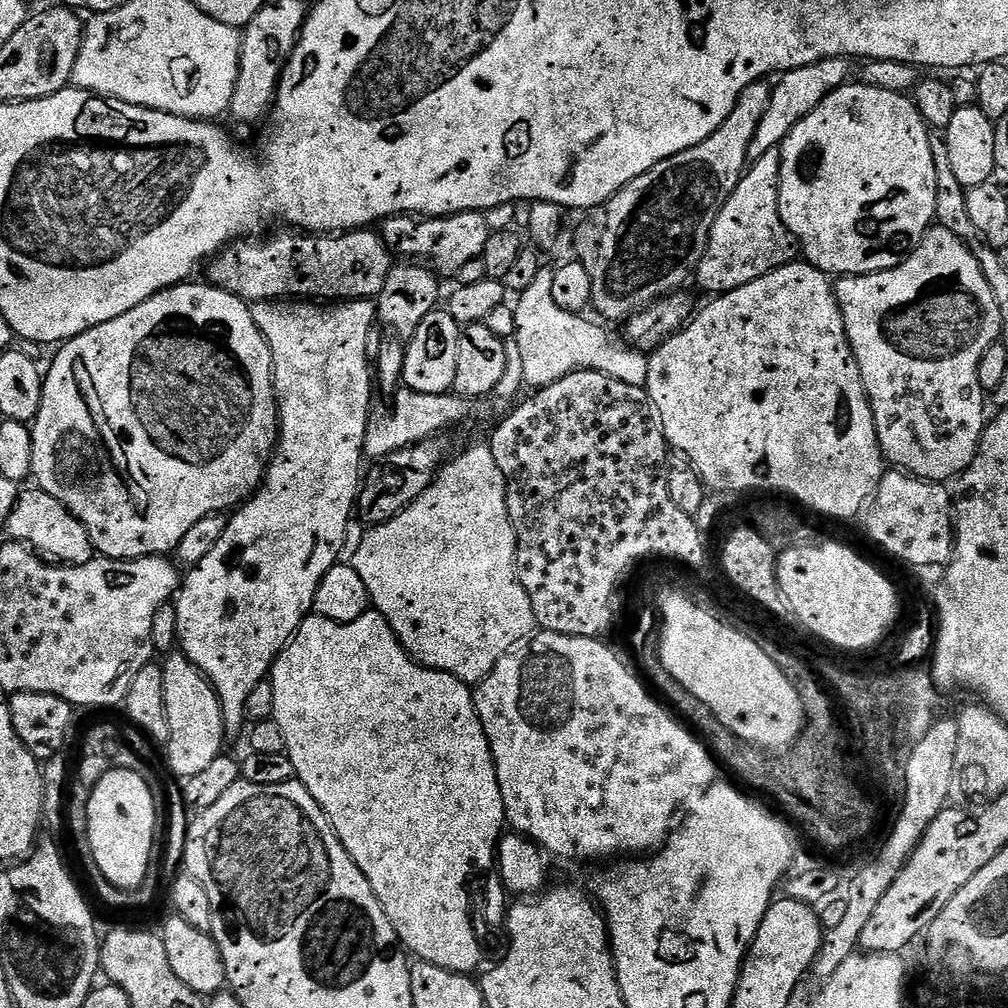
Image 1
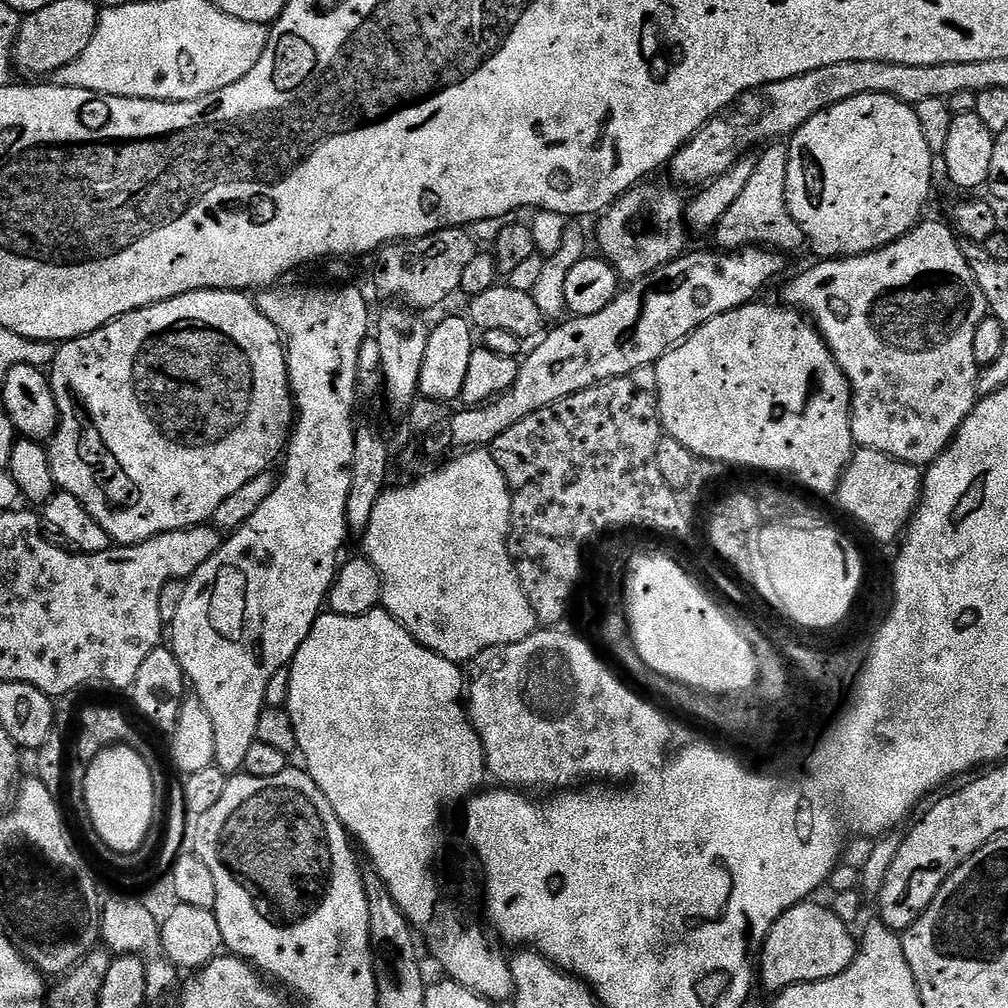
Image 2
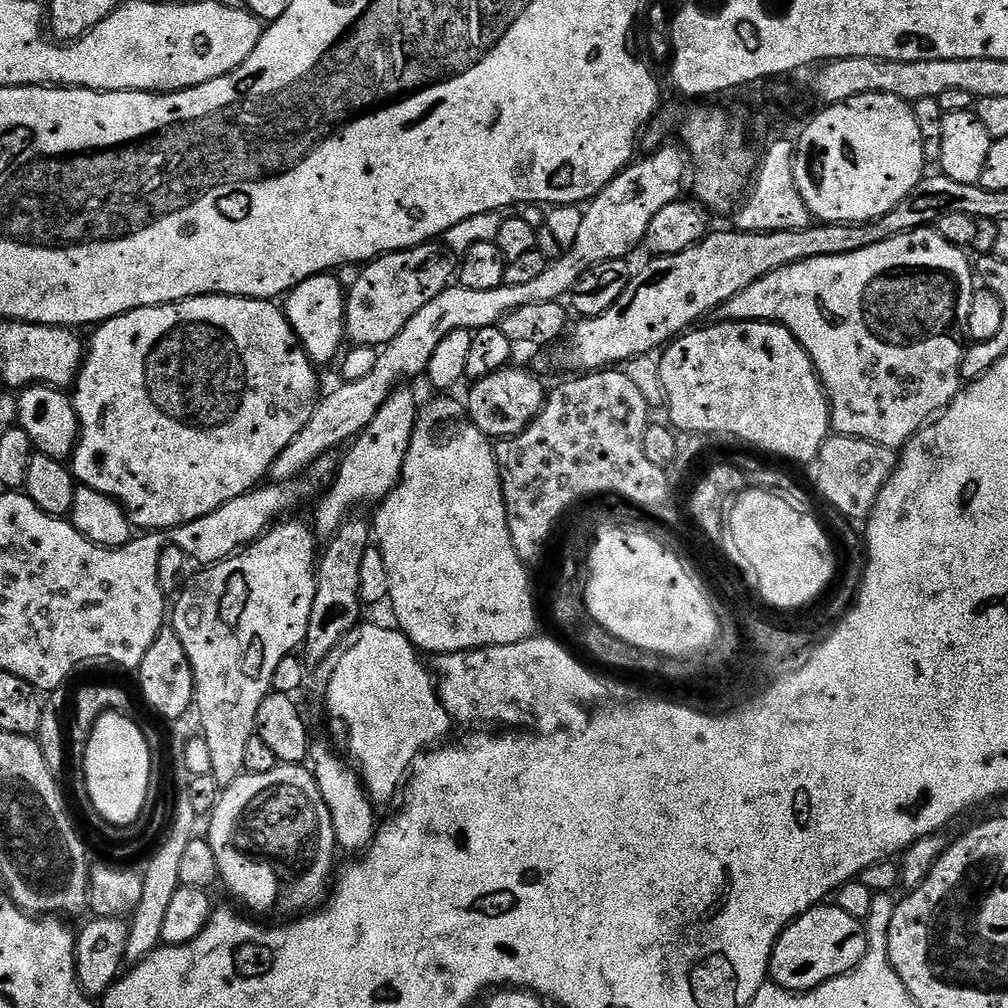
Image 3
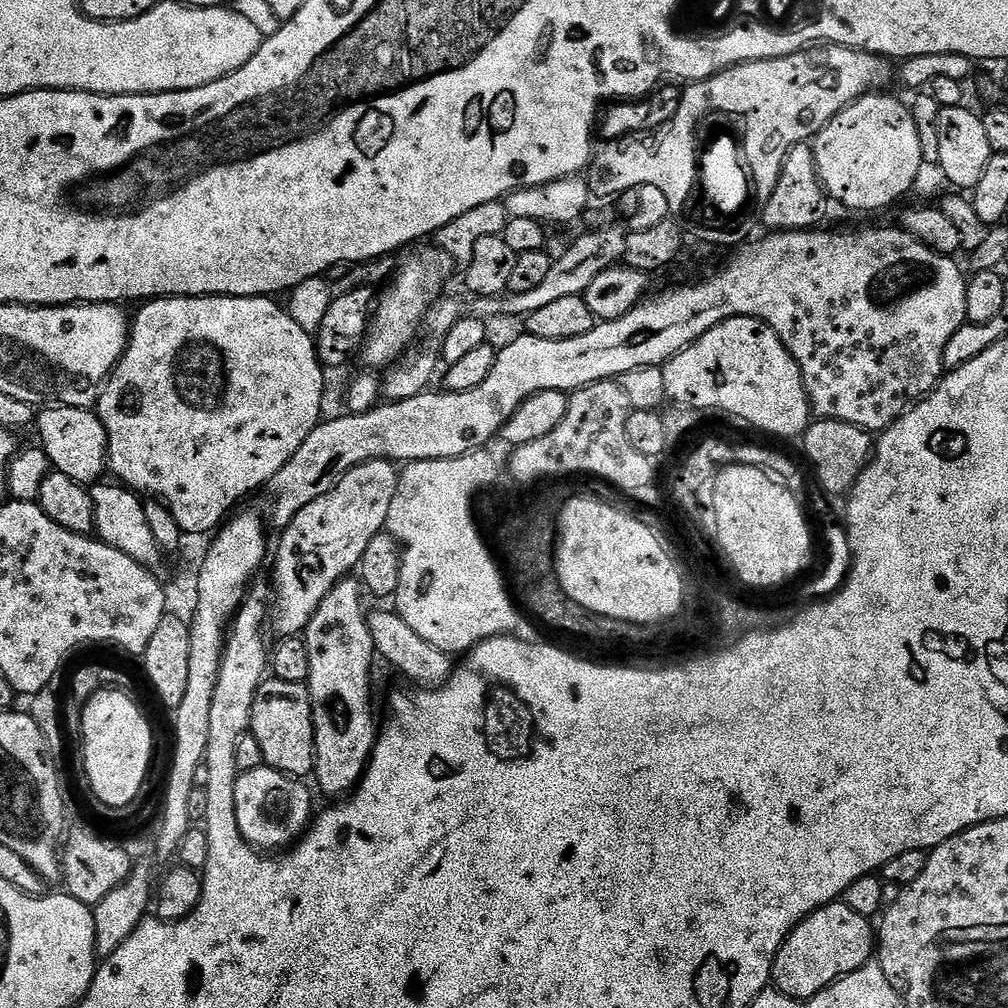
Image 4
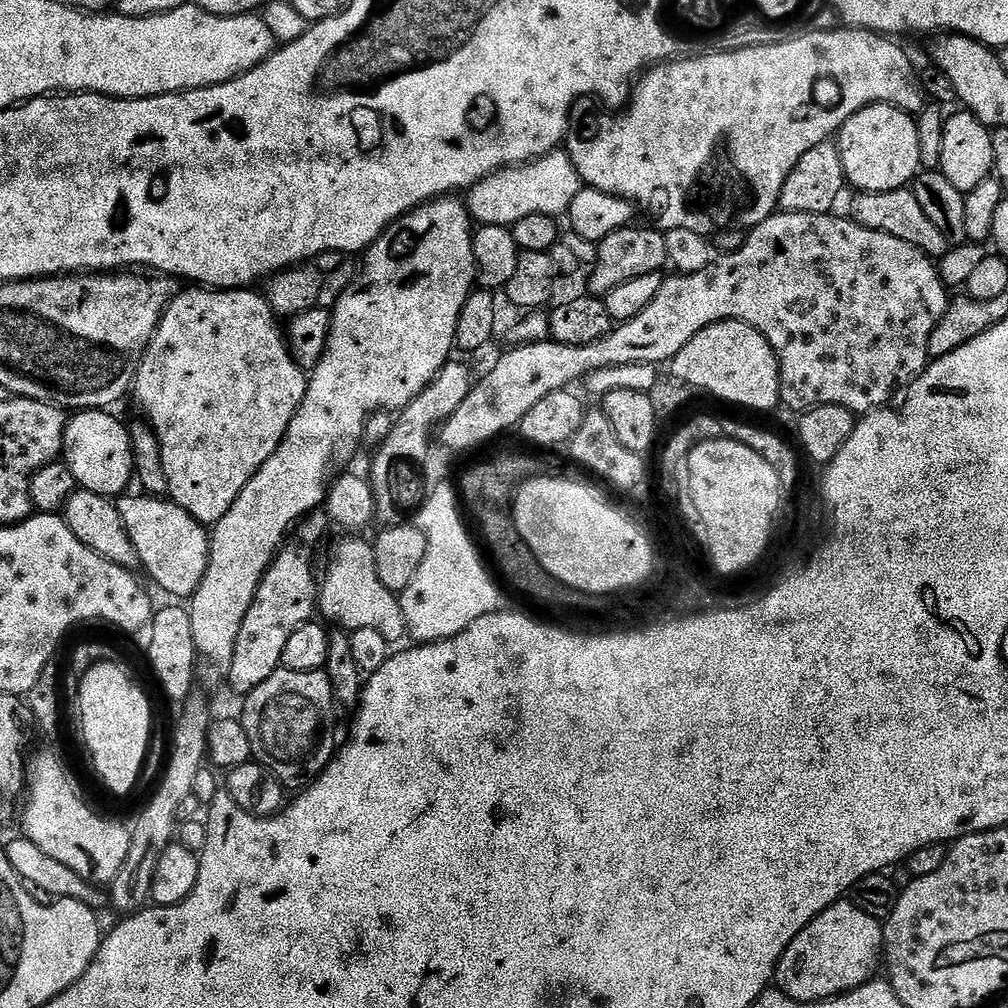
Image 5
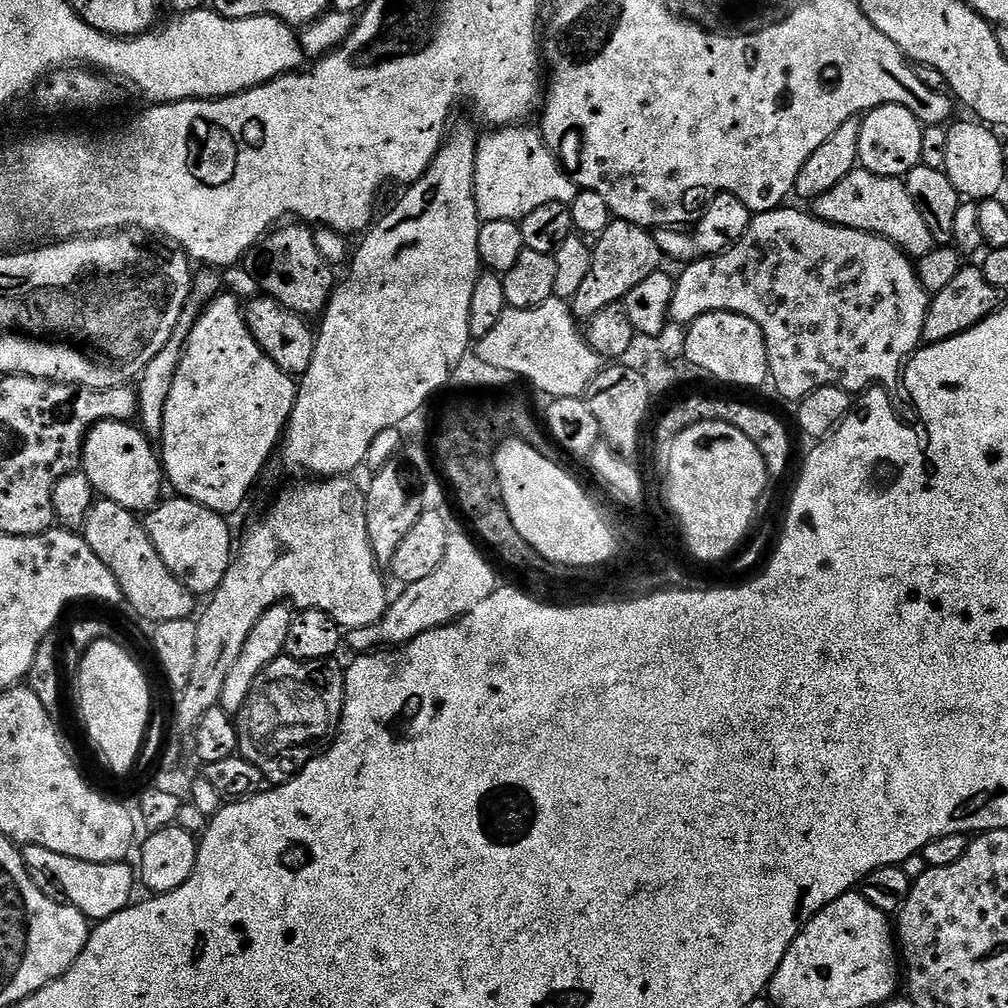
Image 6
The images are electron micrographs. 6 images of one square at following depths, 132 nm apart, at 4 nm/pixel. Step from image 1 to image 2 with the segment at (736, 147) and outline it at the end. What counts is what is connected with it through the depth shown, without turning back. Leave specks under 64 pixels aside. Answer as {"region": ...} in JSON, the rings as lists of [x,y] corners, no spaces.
{"region":[[[652,182],[636,184],[612,201],[599,217],[600,225],[596,228],[599,255],[624,282],[641,280],[643,276],[685,255],[689,247],[690,229],[684,218],[685,197],[680,197],[671,183],[648,183]]]}

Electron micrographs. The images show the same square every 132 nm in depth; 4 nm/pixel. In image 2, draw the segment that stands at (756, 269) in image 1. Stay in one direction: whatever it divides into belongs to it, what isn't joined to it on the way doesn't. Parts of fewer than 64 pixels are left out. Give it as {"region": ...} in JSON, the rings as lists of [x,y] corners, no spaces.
{"region":[[[772,142],[763,149],[764,153],[756,156],[754,174],[746,182],[742,194],[730,205],[730,210],[722,214],[718,222],[714,239],[724,250],[735,250],[749,246],[770,248],[777,252],[791,254],[800,247],[805,247],[806,241],[798,222],[790,214],[786,206],[786,170],[790,166],[788,144]]]}

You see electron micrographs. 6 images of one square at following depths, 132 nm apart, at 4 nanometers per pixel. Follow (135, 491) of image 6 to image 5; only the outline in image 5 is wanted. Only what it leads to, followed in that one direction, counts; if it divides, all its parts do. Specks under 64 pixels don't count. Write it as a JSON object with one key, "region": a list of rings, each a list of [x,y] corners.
{"region":[[[80,410],[69,419],[64,435],[63,463],[74,474],[77,485],[85,492],[93,492],[99,496],[119,498],[129,491],[128,483],[133,483],[132,467],[132,434],[131,431],[113,413],[108,410]]]}

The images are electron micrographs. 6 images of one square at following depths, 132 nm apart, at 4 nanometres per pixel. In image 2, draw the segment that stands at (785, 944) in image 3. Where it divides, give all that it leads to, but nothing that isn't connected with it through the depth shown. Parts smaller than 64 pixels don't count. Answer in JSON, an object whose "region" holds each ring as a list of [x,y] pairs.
{"region":[[[812,903],[796,904],[792,908],[786,909],[782,918],[778,918],[778,922],[774,922],[770,934],[764,940],[764,947],[758,953],[758,980],[759,983],[761,980],[766,987],[772,988],[771,990],[834,978],[838,974],[842,974],[842,970],[846,970],[856,957],[858,940],[855,935],[852,937],[853,929],[844,924],[842,918],[838,918],[832,913],[831,907],[824,905],[823,908],[820,904]]]}

